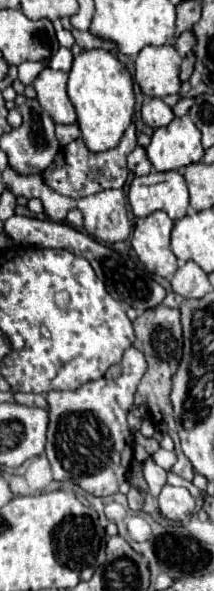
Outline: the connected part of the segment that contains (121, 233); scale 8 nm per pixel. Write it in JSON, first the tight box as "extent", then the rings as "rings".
{"extent":[75,190,131,244],"rings":[[[103,190],[80,198],[75,208],[83,212],[84,229],[95,240],[113,244],[128,239],[131,222],[121,190]]]}

